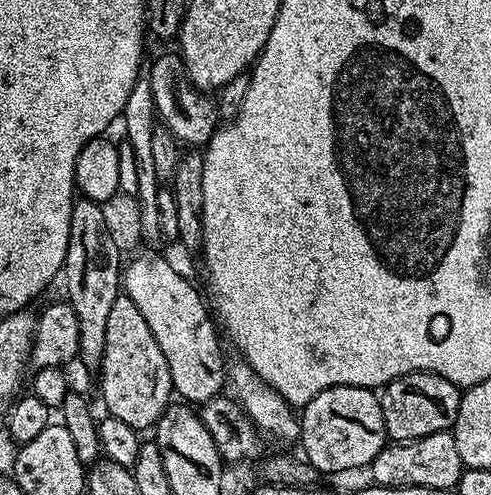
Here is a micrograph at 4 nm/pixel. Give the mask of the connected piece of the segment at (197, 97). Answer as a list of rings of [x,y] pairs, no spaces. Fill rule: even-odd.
[[[176,51],[165,52],[153,65],[148,65],[151,94],[157,107],[158,121],[170,132],[174,141],[185,146],[204,146],[219,127],[217,106],[212,95],[194,88],[185,69],[185,61]],[[211,96],[211,97],[209,97]]]

